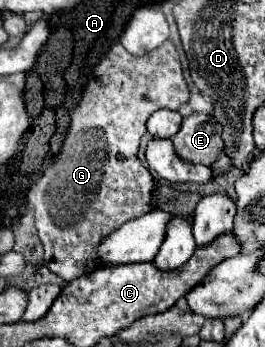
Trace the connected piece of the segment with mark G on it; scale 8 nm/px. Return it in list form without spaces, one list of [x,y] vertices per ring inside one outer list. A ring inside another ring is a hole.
[[[167,39],[161,47],[157,47],[157,51],[151,51],[149,55],[141,55],[141,57],[129,55],[121,43],[115,43],[115,45],[111,47],[111,51],[101,59],[101,63],[99,63],[99,65],[95,67],[95,71],[93,71],[93,81],[89,83],[89,89],[83,93],[81,103],[77,105],[77,109],[75,109],[73,115],[71,115],[69,133],[67,133],[67,137],[65,137],[65,141],[63,141],[63,147],[61,147],[59,157],[55,159],[53,165],[47,167],[47,171],[33,183],[33,187],[31,187],[29,193],[27,193],[27,201],[33,201],[33,203],[35,203],[35,227],[37,227],[37,231],[39,231],[39,239],[41,239],[41,243],[43,243],[43,247],[45,247],[43,265],[45,265],[49,271],[57,273],[57,275],[59,275],[61,279],[65,279],[65,281],[73,281],[73,279],[77,279],[77,277],[89,273],[89,265],[97,265],[95,249],[97,249],[97,245],[101,243],[101,239],[103,239],[105,235],[109,235],[109,231],[115,231],[117,227],[121,227],[125,221],[129,221],[129,219],[133,219],[133,217],[139,217],[139,215],[143,215],[145,211],[153,209],[153,207],[151,207],[151,195],[153,195],[153,191],[155,191],[155,183],[153,183],[151,173],[143,167],[143,163],[141,163],[139,157],[137,157],[139,141],[141,141],[141,137],[145,135],[145,121],[147,121],[147,117],[149,117],[153,111],[157,111],[157,109],[161,109],[161,107],[167,107],[167,109],[177,111],[177,109],[179,109],[183,103],[187,103],[187,101],[189,101],[189,87],[187,87],[187,83],[185,83],[185,77],[183,77],[183,71],[181,71],[181,63],[179,63],[179,55],[177,55],[177,49],[175,49],[175,45],[173,45],[171,39]]]

